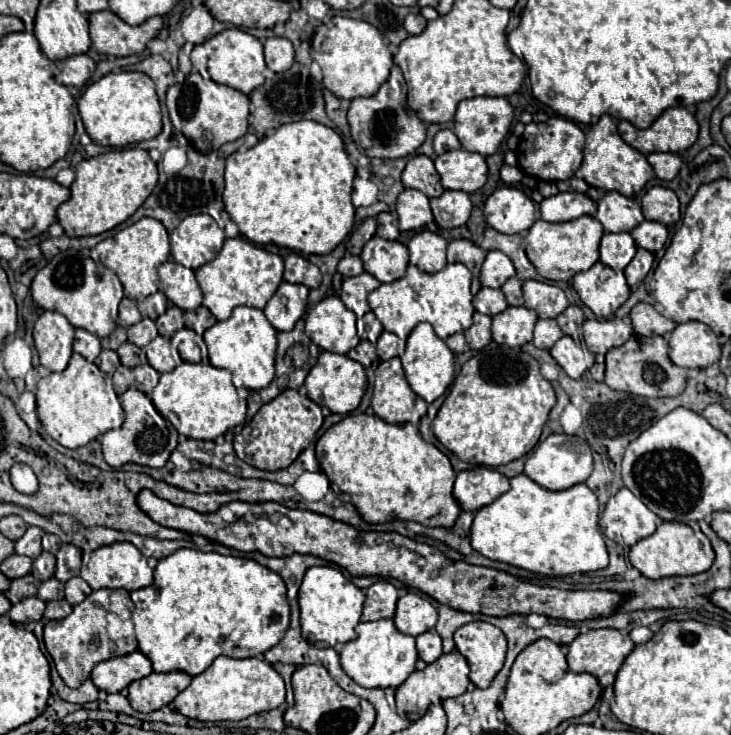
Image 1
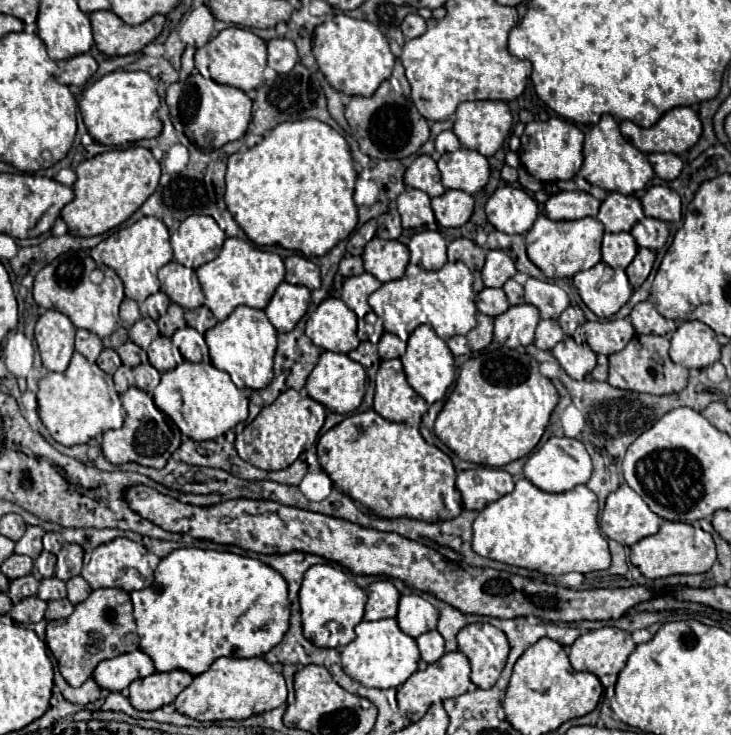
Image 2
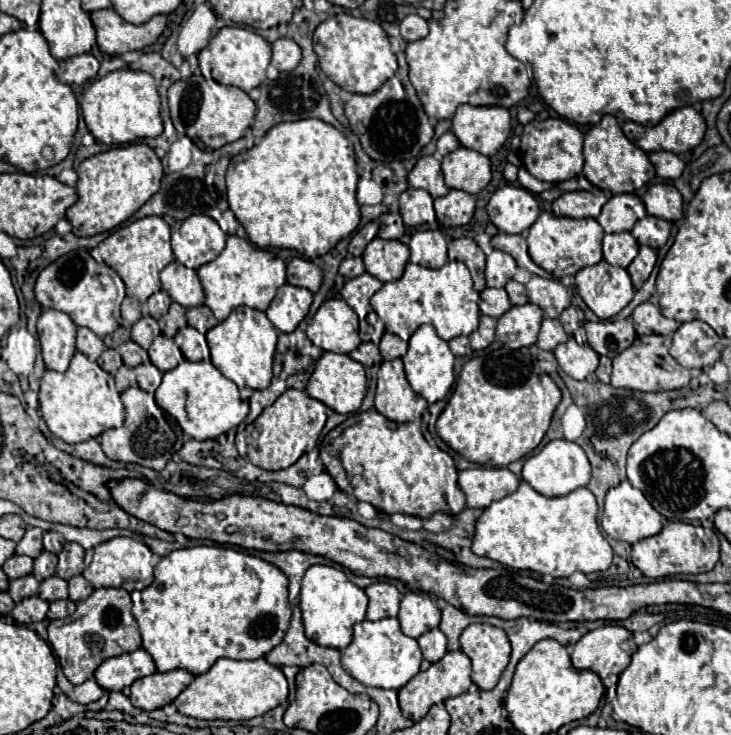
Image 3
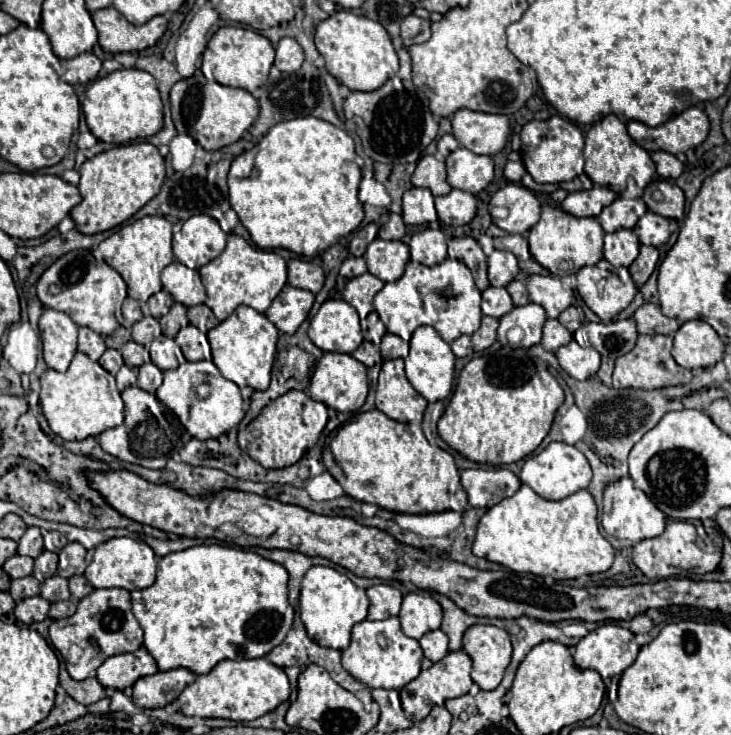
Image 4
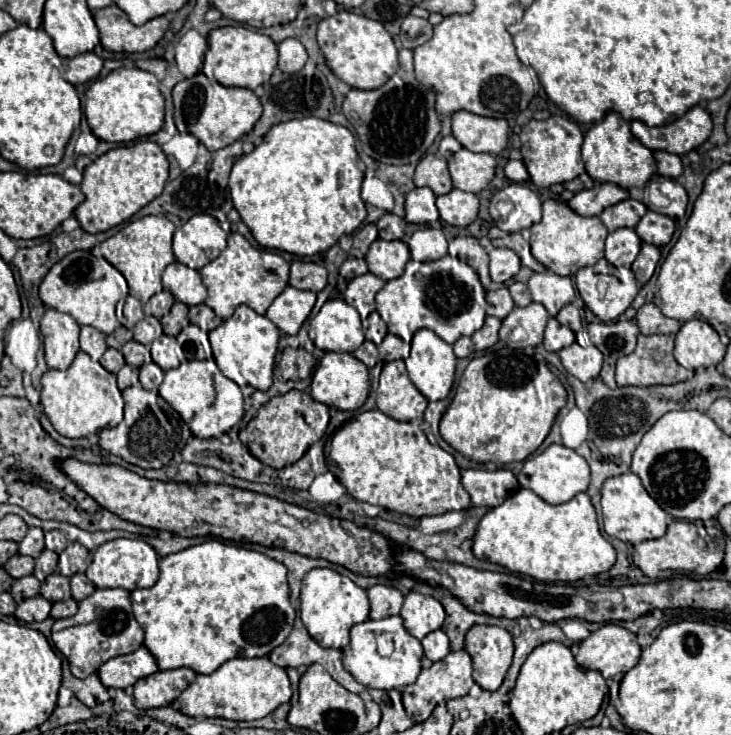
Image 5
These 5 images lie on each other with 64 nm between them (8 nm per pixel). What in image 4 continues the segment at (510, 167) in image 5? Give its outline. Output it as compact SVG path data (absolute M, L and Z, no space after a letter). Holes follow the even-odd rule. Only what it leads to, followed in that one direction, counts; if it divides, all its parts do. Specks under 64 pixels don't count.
M508 162L504 166L504 176L510 180L510 182L520 182L522 176L526 174L526 168L522 162Z

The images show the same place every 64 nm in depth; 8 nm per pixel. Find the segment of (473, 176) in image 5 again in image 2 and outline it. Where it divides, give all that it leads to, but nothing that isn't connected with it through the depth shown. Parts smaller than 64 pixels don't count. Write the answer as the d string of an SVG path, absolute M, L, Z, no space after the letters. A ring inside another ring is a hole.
M458 148L456 152L442 154L438 160L438 170L446 188L462 190L468 194L480 192L490 178L488 158L468 148Z

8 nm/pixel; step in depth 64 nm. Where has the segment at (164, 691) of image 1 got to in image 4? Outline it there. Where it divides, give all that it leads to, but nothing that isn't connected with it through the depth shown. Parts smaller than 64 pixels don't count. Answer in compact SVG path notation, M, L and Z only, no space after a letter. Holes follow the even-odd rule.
M174 668L168 672L156 672L140 678L132 690L132 700L138 708L164 708L174 702L182 690L196 680L196 674L188 668Z

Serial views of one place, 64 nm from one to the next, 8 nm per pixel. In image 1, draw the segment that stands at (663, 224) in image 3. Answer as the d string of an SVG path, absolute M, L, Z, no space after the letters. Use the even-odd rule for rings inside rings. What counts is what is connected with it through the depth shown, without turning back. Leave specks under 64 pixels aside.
M644 220L630 234L632 234L632 238L636 238L636 244L640 248L650 250L650 252L662 250L666 244L666 238L668 238L666 226L660 222L654 222L654 220Z

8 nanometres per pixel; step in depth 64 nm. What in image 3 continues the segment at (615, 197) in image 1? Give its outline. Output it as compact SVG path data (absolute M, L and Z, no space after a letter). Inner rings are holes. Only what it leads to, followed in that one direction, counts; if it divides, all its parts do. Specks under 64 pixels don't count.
M616 194L604 206L596 218L604 232L624 232L646 216L644 202L636 194Z

